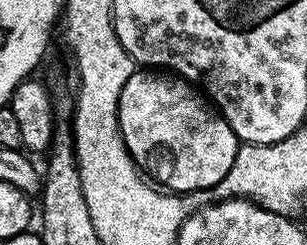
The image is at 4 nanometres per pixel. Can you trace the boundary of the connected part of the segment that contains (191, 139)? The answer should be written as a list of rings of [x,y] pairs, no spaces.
[[[135,70],[132,78],[124,82],[118,103],[118,125],[126,148],[139,169],[155,185],[175,194],[214,188],[216,182],[220,182],[220,178],[232,170],[240,143],[232,126],[228,126],[226,119],[211,107],[207,97],[195,85],[177,74],[167,74],[162,70]]]

